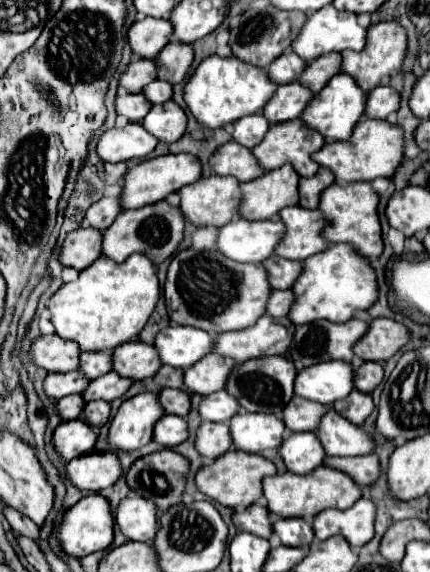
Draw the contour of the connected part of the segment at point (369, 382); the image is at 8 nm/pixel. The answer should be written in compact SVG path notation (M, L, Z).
M363 363L355 369L355 389L371 393L383 379L383 367L379 363Z

